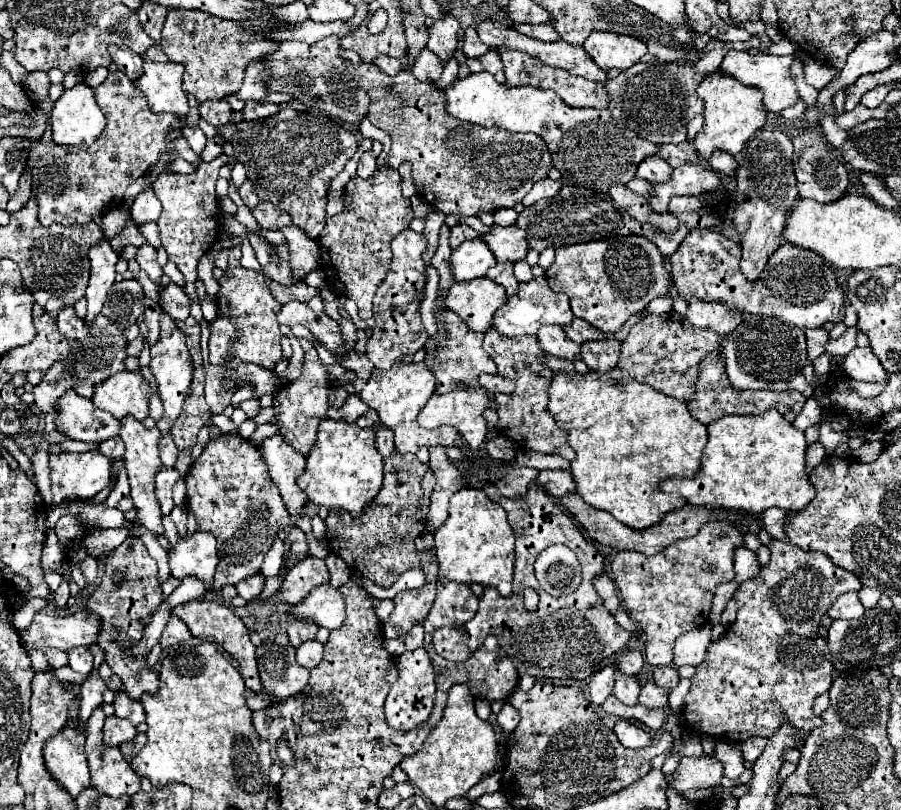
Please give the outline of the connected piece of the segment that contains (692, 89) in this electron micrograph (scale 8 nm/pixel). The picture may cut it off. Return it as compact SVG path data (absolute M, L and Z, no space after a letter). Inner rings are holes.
M752 36L750 42L740 42L740 44L726 44L712 38L704 46L704 52L700 54L700 60L696 64L664 64L664 62L642 64L638 62L604 84L606 92L610 94L608 110L612 112L616 120L626 122L630 130L634 130L640 138L648 142L680 144L686 140L688 122L704 110L704 104L696 94L698 84L720 68L722 58L726 56L730 48L748 50L748 48L758 48L758 46L760 46L760 40L756 36Z

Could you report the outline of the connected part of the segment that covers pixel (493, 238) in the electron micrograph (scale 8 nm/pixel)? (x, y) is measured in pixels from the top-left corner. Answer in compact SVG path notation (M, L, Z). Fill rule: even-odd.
M492 224L488 234L480 236L482 242L492 250L494 258L498 262L516 262L526 258L528 246L526 246L526 232L516 226L498 226Z

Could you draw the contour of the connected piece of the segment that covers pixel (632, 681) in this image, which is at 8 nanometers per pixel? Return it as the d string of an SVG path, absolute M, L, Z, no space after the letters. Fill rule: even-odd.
M616 668L614 680L616 680L616 684L614 684L614 692L612 692L612 694L614 694L620 702L624 702L624 704L628 704L628 706L638 704L638 694L640 694L640 684L638 684L638 680L636 680L634 676L624 674L620 668Z

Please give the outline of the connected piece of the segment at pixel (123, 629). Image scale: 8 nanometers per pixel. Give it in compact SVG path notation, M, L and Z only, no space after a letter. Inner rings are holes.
M128 536L106 556L102 580L86 600L86 610L94 610L94 614L98 614L98 620L102 622L96 644L104 650L106 664L110 666L110 670L114 670L114 674L120 676L126 694L130 694L130 698L134 700L138 700L144 692L158 692L158 672L148 666L146 658L130 658L130 646L142 640L144 628L148 626L162 598L164 596L158 582L158 566L154 558L150 558L146 546L138 538ZM118 574L124 574L124 580L120 584L114 582Z

